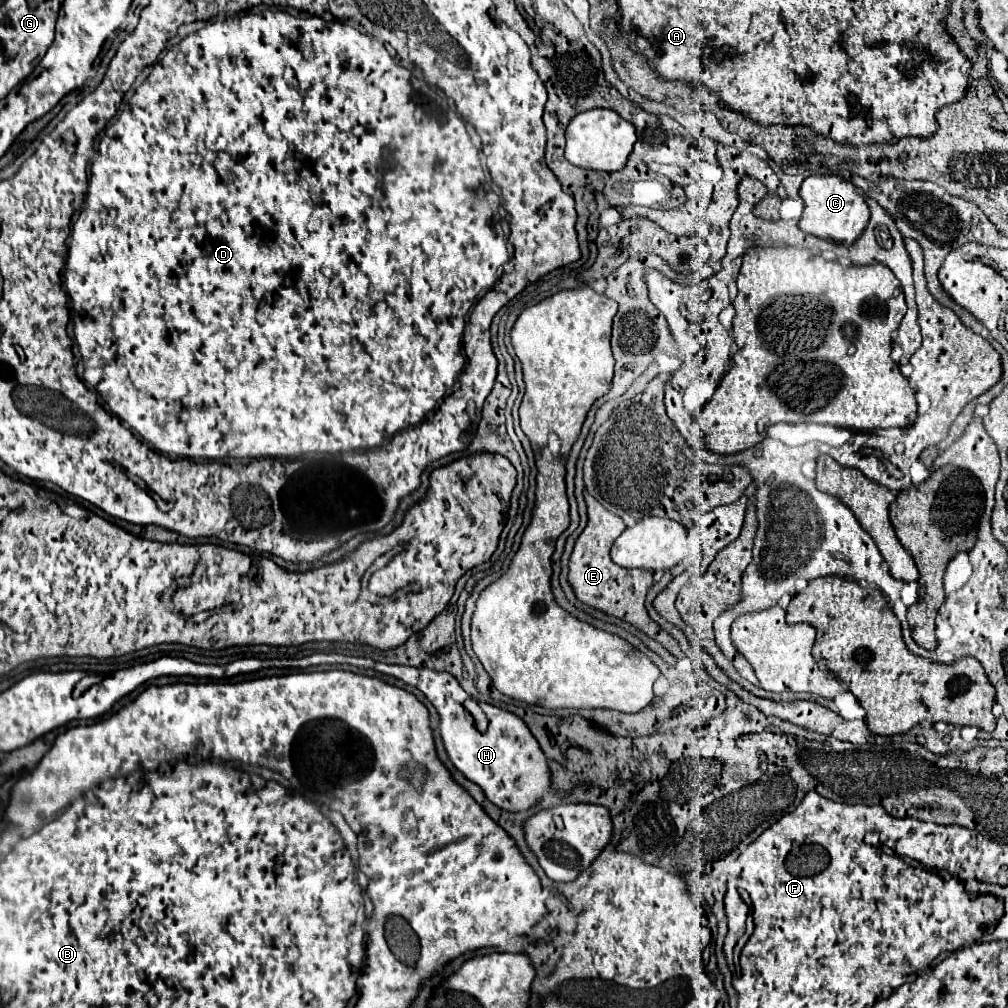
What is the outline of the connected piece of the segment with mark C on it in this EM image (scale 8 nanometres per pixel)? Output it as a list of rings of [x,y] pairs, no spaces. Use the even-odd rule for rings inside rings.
[[[808,176],[800,186],[800,198],[804,200],[804,214],[798,228],[816,238],[824,238],[838,244],[852,244],[864,232],[870,210],[862,196],[854,192],[854,184],[840,176]]]

